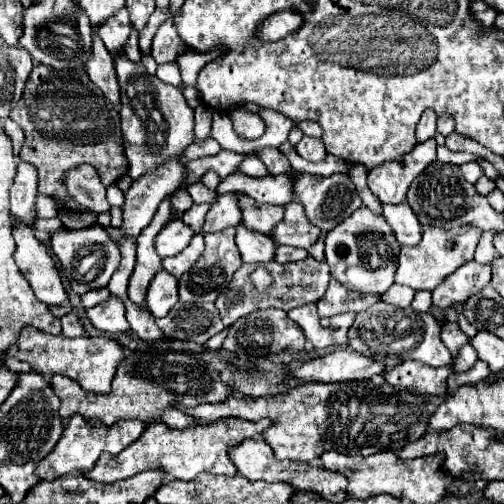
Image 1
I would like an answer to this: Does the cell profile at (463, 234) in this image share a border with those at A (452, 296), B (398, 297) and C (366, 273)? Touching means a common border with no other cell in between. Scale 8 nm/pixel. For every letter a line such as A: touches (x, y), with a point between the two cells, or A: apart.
A: touches (451, 273)
B: touches (406, 285)
C: touches (397, 263)

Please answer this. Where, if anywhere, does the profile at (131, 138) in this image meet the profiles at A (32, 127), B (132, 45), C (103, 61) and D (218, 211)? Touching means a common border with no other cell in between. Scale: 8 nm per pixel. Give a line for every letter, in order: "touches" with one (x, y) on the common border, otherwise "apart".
A: touches (122, 140)
B: touches (129, 58)
C: touches (116, 77)
D: apart

